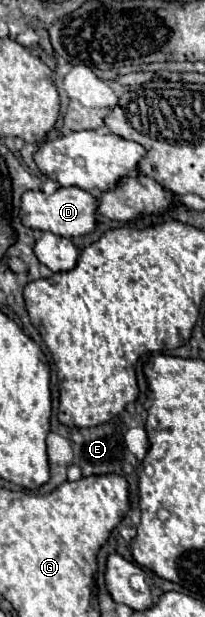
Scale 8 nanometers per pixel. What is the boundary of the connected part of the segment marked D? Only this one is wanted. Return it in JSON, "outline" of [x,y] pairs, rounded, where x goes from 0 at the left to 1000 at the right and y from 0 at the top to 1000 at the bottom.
{"outline":[[[307,303],[259,316],[220,316],[210,310],[132,310],[102,323],[102,358],[151,371],[249,374],[298,384],[395,384],[463,374],[473,332],[473,319],[385,303]]]}

